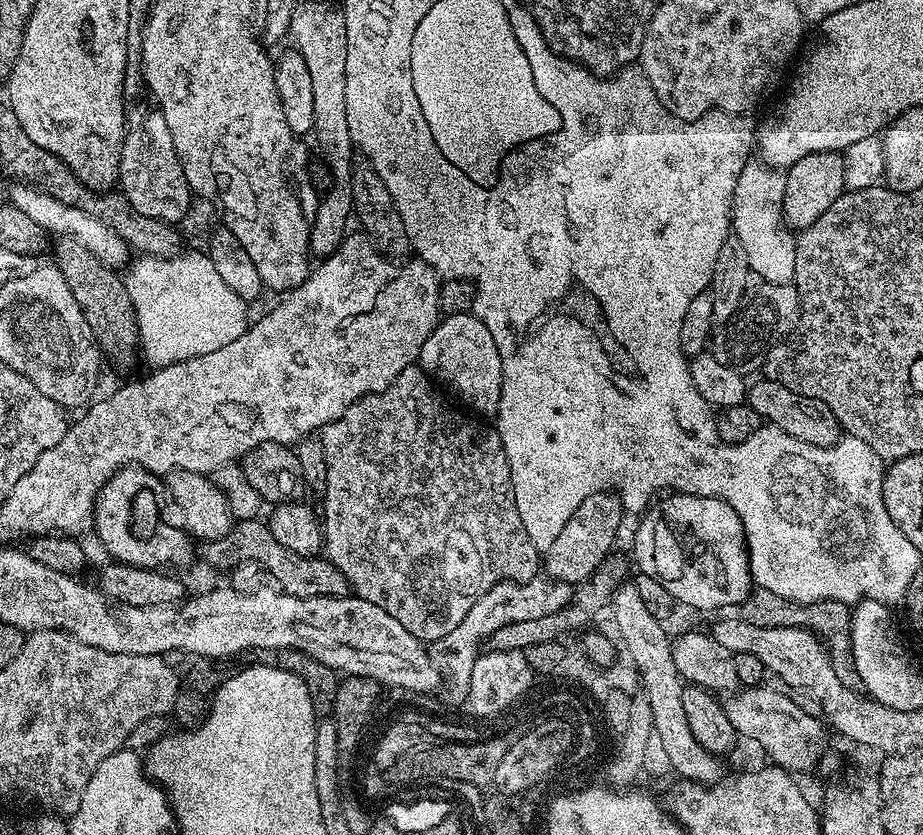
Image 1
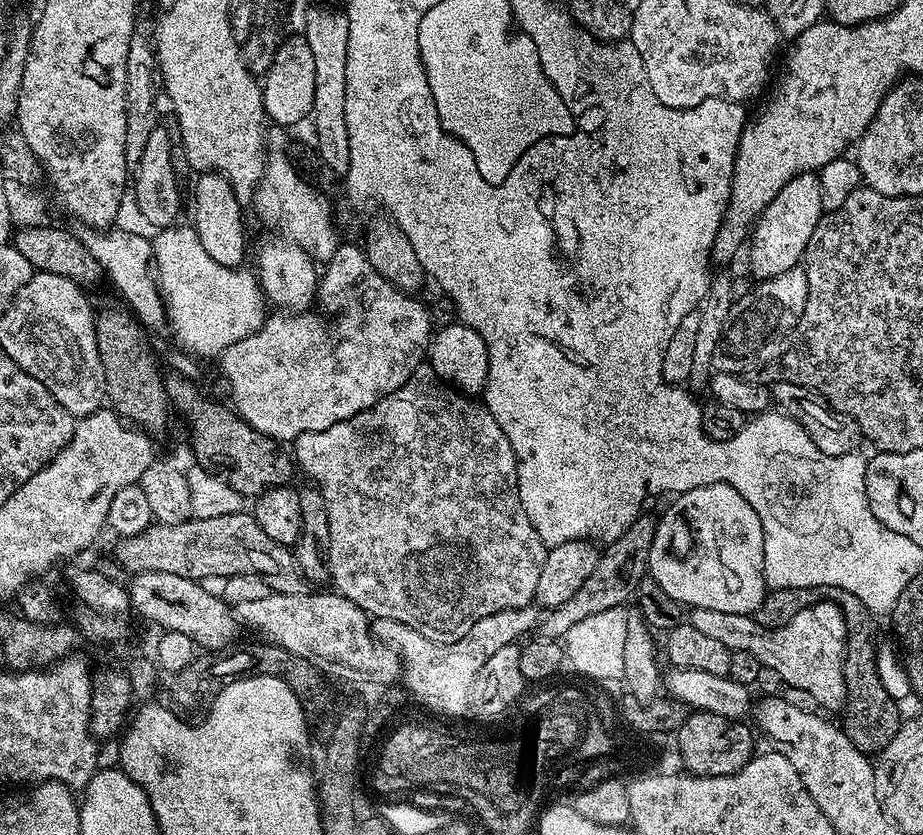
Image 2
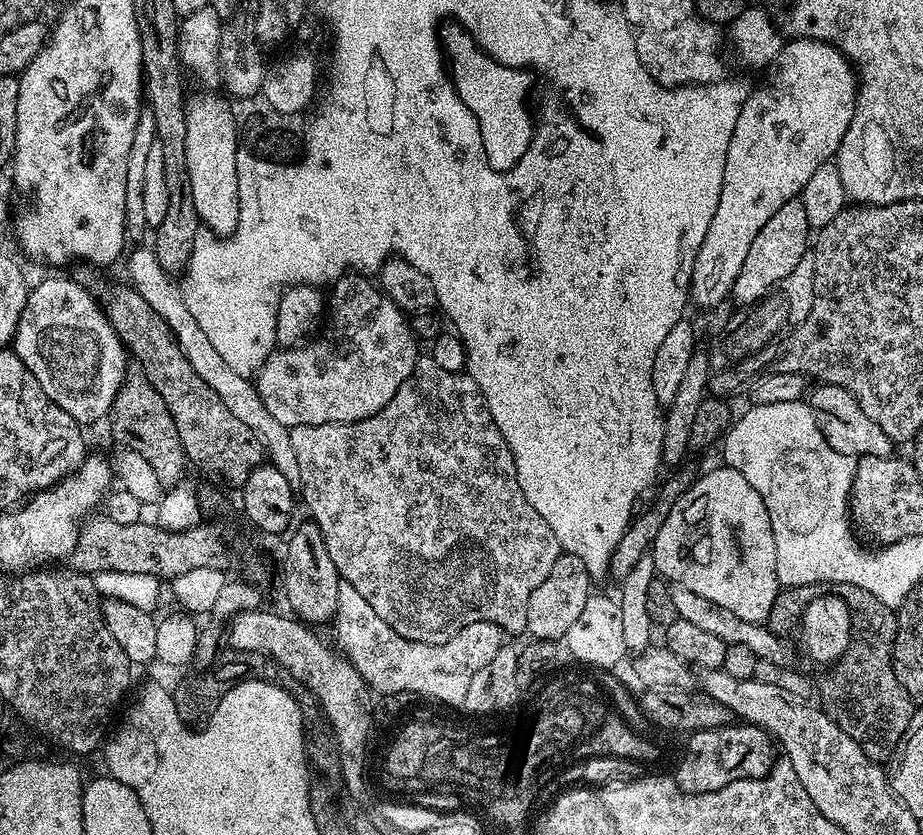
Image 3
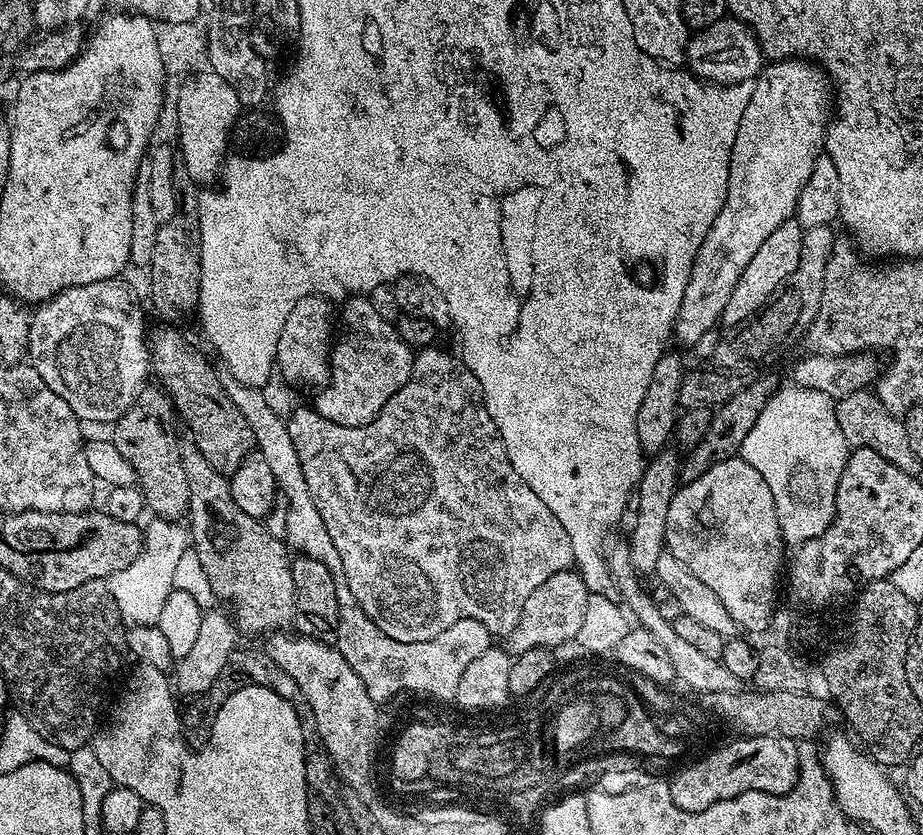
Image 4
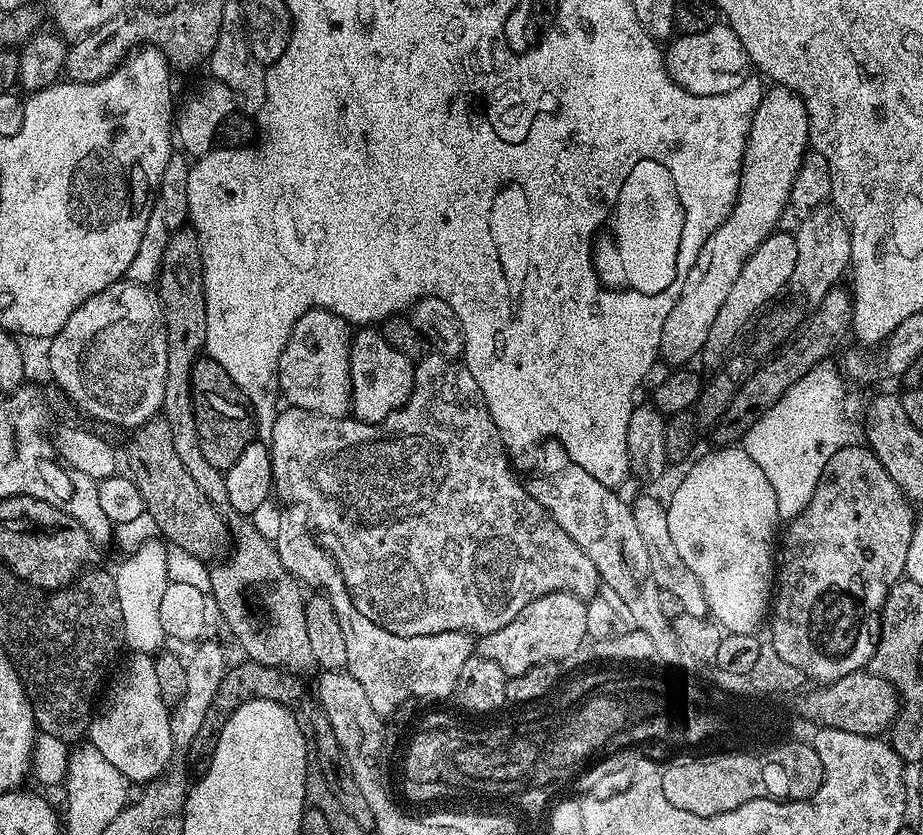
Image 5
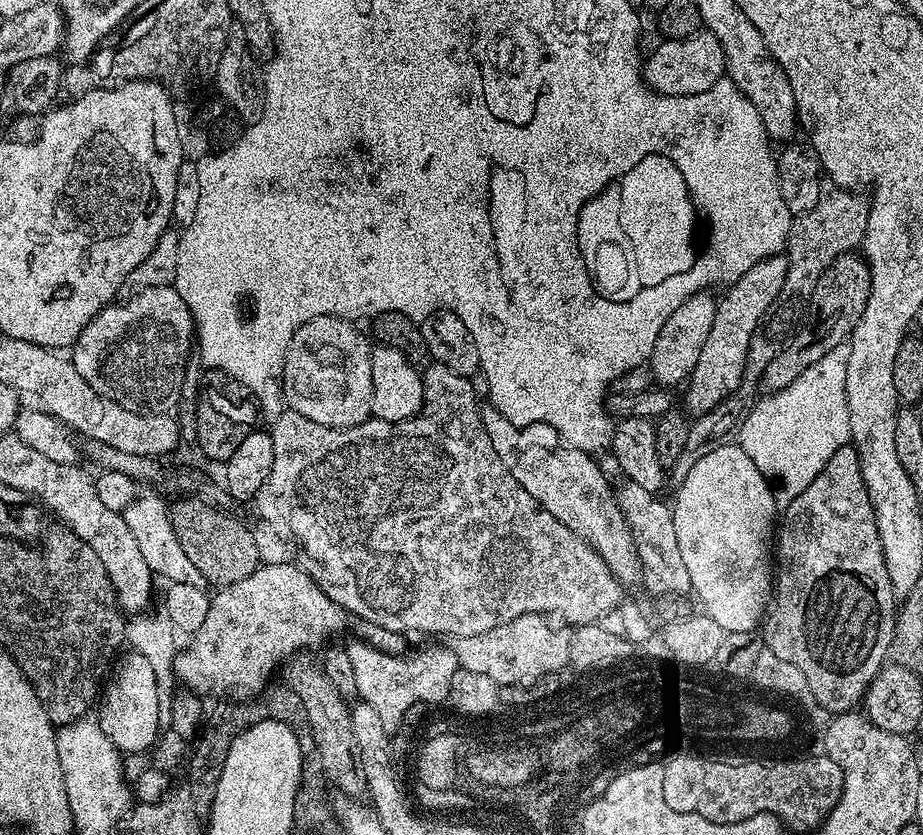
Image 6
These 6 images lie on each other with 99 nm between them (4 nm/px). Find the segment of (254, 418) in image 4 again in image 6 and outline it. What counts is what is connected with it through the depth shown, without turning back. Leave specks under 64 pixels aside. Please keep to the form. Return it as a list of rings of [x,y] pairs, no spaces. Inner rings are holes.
[[[353,639],[353,644],[347,645],[350,654],[350,662],[354,666],[354,682],[356,683],[357,697],[363,703],[374,706],[380,714],[380,718],[386,725],[397,724],[400,720],[401,712],[414,699],[435,700],[445,692],[447,678],[452,675],[452,669],[456,667],[456,653],[451,647],[448,648],[424,648],[421,652],[409,651],[407,654],[397,654],[394,652],[384,652],[381,648],[376,648],[372,644],[366,644],[363,640]]]

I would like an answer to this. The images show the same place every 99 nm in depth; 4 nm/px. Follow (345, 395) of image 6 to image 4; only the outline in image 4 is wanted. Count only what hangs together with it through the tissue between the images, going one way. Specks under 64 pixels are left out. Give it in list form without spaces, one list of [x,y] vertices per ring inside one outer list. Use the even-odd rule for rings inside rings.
[[[307,296],[290,310],[282,334],[278,334],[276,363],[278,376],[288,384],[297,384],[300,388],[319,389],[330,379],[330,361],[334,343],[334,308],[322,296]]]

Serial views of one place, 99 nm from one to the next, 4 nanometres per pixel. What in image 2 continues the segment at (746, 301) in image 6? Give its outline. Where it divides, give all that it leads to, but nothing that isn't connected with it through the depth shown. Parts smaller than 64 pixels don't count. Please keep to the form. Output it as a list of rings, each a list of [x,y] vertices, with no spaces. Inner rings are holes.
[[[807,172],[790,178],[790,182],[778,190],[774,202],[770,202],[770,206],[766,206],[760,213],[751,231],[750,243],[747,245],[748,268],[756,275],[755,279],[769,280],[797,267],[804,259],[810,234],[814,234],[818,222],[825,214],[819,175]]]

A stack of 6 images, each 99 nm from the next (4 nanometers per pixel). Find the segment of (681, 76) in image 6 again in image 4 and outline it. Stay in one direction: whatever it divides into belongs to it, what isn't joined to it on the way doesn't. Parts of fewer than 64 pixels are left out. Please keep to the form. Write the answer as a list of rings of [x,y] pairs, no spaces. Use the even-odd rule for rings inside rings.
[[[725,18],[714,22],[714,26],[699,29],[688,42],[687,71],[710,84],[741,84],[747,80],[755,80],[765,64],[764,51],[752,29],[735,18]]]

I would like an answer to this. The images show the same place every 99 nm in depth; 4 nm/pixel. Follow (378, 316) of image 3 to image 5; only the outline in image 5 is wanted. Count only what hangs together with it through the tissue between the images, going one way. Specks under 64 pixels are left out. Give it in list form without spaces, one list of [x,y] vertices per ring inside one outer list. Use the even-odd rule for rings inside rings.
[[[364,326],[353,335],[351,342],[352,354],[350,356],[350,368],[352,370],[352,406],[351,411],[355,419],[367,424],[377,424],[394,414],[410,398],[414,387],[414,374],[416,373],[413,361],[406,358],[406,354],[398,354],[390,342],[386,342],[383,331],[376,326]]]

